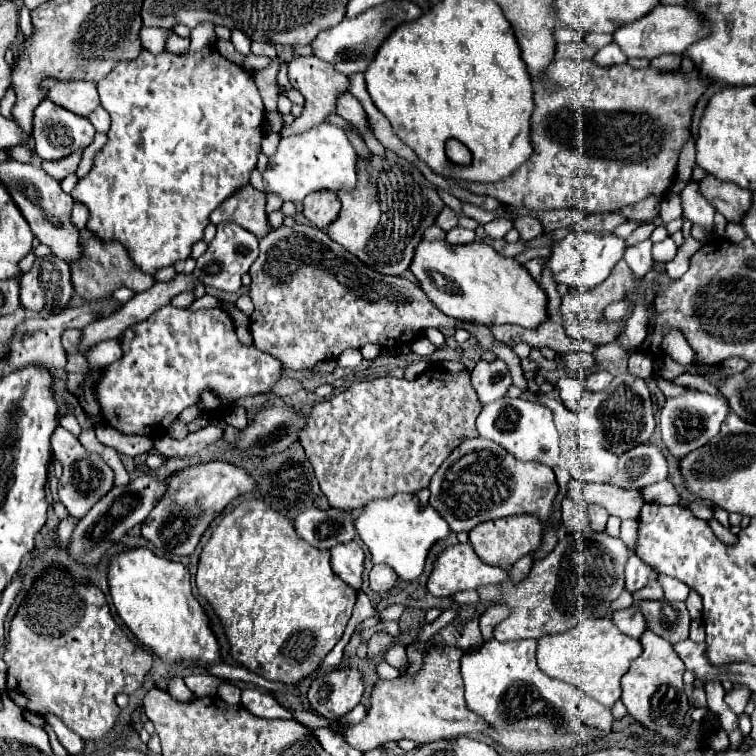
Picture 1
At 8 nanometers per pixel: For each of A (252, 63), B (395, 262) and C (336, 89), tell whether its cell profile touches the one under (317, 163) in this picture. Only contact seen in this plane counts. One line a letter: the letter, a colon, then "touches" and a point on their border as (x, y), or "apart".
A: apart
B: touches (356, 178)
C: touches (304, 130)

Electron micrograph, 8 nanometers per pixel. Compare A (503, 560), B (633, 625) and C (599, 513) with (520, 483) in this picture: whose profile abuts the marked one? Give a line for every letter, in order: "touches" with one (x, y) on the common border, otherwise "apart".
A: touches (506, 516)
B: apart
C: apart

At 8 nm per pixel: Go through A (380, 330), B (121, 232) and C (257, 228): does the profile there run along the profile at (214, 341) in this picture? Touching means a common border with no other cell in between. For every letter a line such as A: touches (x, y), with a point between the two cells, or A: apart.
A: touches (269, 354)
B: apart
C: apart

